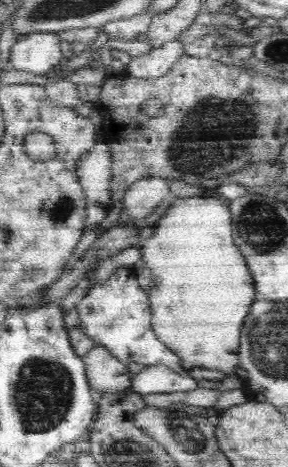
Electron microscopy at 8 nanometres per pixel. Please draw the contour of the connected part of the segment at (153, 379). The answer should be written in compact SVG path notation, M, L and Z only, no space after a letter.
M165 364L145 367L132 379L131 388L139 394L187 392L197 388L197 381L187 373L175 372Z

